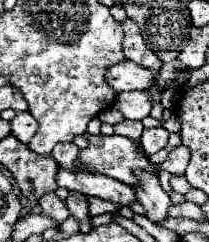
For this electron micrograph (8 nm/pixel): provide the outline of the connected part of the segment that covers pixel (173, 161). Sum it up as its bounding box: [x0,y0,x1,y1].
[159,146,189,176]

